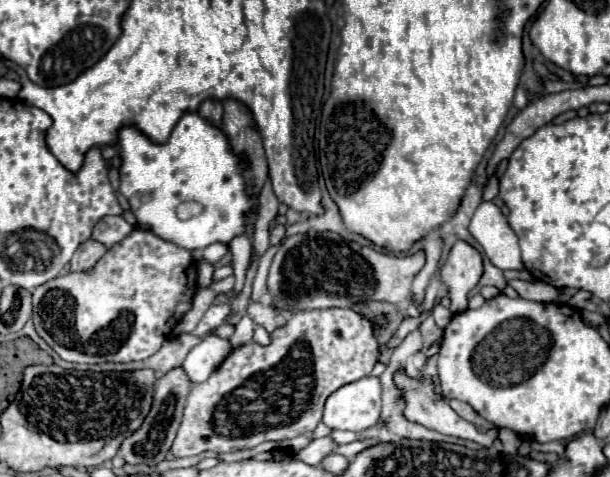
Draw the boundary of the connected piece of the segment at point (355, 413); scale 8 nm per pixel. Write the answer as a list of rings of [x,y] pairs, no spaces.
[[[373,376],[345,384],[327,398],[323,422],[333,430],[363,432],[379,422],[381,386]]]

